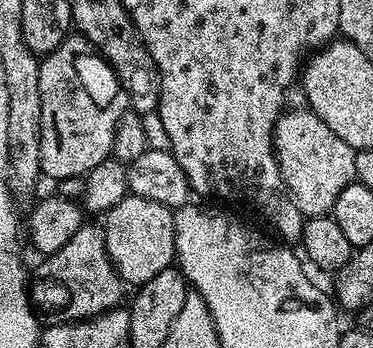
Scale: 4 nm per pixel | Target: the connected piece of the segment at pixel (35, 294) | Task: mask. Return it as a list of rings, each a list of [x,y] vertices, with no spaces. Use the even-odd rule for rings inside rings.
[[[85,224],[76,235],[65,244],[65,248],[46,255],[29,282],[29,297],[40,311],[48,310],[47,322],[62,324],[78,322],[116,309],[123,298],[125,283],[120,278],[111,258],[107,254],[105,232],[102,225]]]

